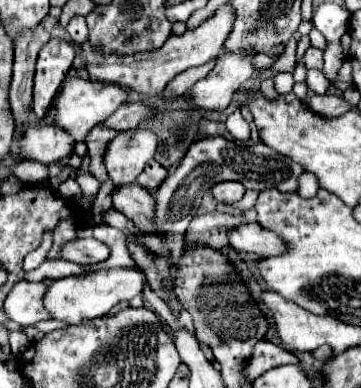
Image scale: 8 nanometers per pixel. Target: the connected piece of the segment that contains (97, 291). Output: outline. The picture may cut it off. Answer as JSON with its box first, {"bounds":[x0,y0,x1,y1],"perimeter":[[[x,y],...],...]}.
{"bounds":[42,268,144,324],"perimeter":[[[110,268],[54,280],[48,286],[42,302],[52,320],[60,320],[64,324],[82,324],[92,318],[108,314],[114,304],[134,298],[136,294],[142,292],[142,286],[144,286],[144,274],[140,272],[140,268]]]}

